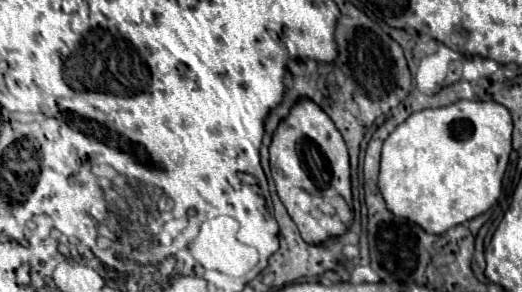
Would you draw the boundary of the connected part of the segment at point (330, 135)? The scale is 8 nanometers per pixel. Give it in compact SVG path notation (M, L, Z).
M298 99L276 127L270 143L270 169L278 197L298 225L304 241L318 245L346 231L330 199L342 197L346 203L352 203L348 149L334 121L312 99Z

